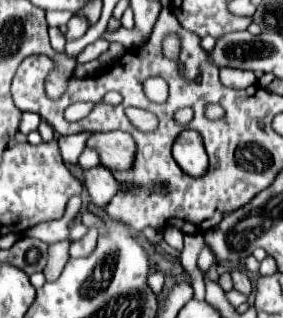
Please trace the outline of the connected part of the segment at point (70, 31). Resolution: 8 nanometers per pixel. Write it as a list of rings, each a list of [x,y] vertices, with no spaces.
[[[85,17],[81,21],[69,21],[67,23],[67,31],[65,31],[65,39],[67,41],[75,41],[75,39],[83,37],[87,29],[89,29],[89,23],[87,23]]]

